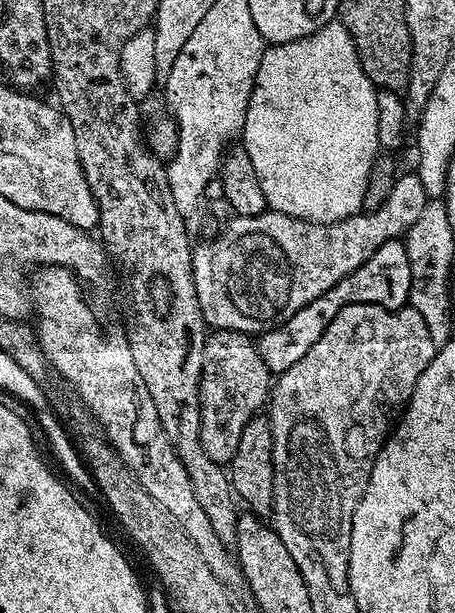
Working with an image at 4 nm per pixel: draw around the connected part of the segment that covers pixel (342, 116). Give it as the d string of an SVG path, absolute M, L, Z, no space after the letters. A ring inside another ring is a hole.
M332 21L309 37L268 46L245 113L241 145L257 169L257 181L272 211L314 223L336 223L364 210L369 169L380 154L377 137L377 89L361 69L355 39L341 21Z

